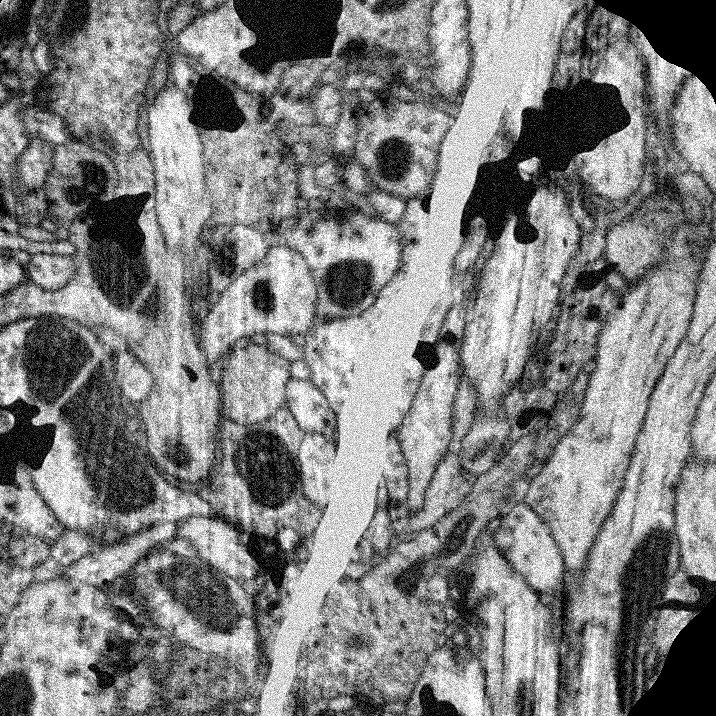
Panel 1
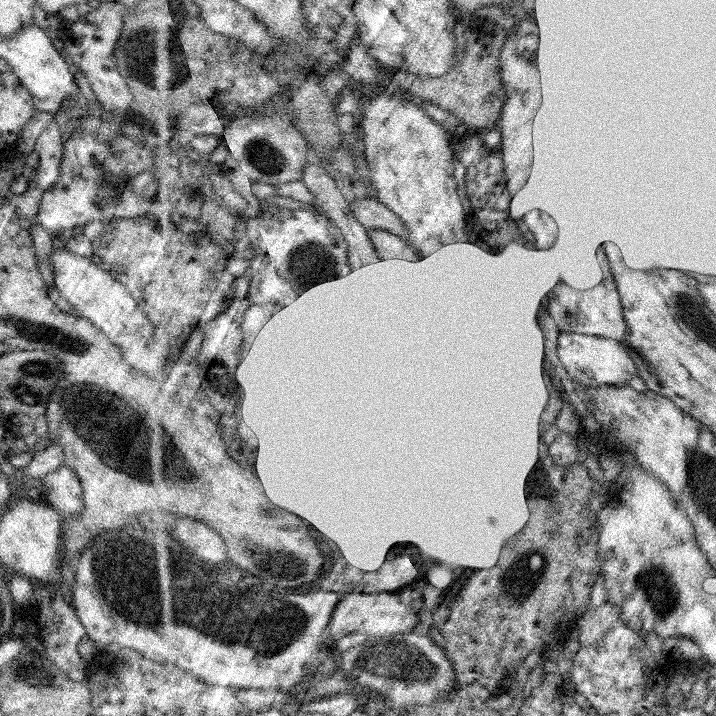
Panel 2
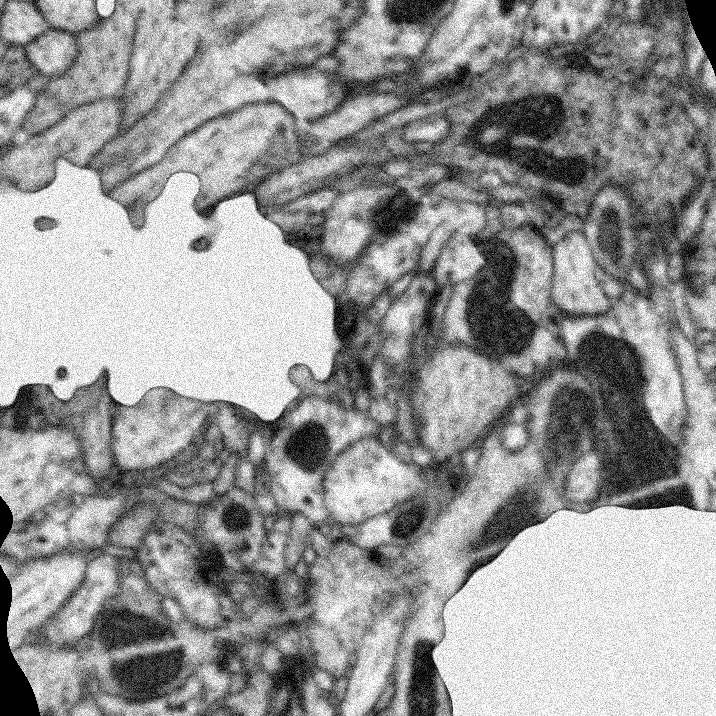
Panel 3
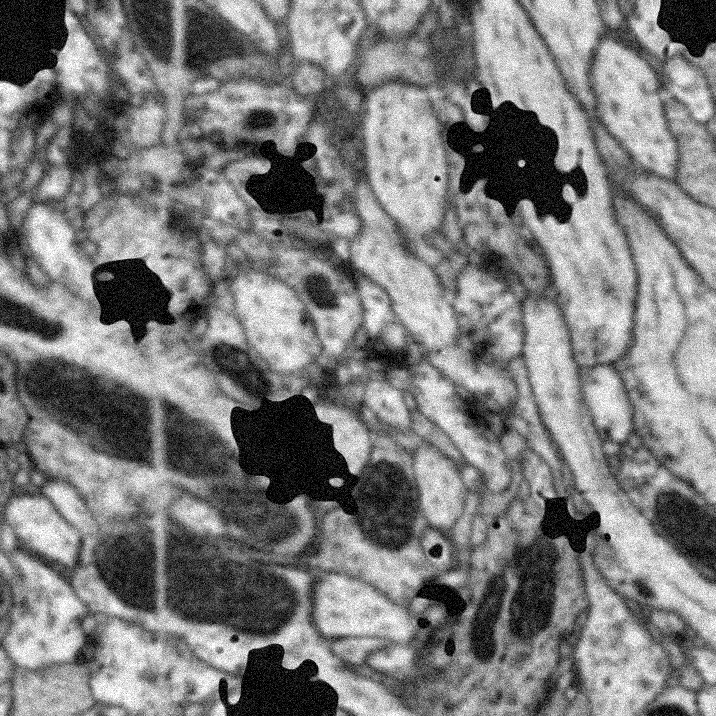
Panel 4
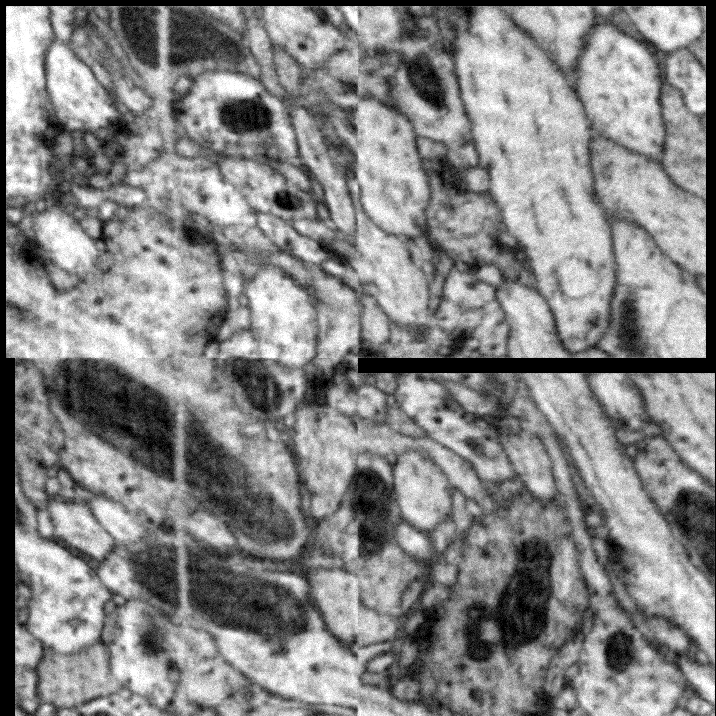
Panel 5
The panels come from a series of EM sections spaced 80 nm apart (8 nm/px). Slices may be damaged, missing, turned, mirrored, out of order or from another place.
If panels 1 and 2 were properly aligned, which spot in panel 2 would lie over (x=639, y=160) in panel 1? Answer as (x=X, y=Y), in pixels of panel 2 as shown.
(x=451, y=30)

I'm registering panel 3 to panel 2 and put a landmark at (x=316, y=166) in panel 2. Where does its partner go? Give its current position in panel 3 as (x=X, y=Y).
(x=214, y=477)

